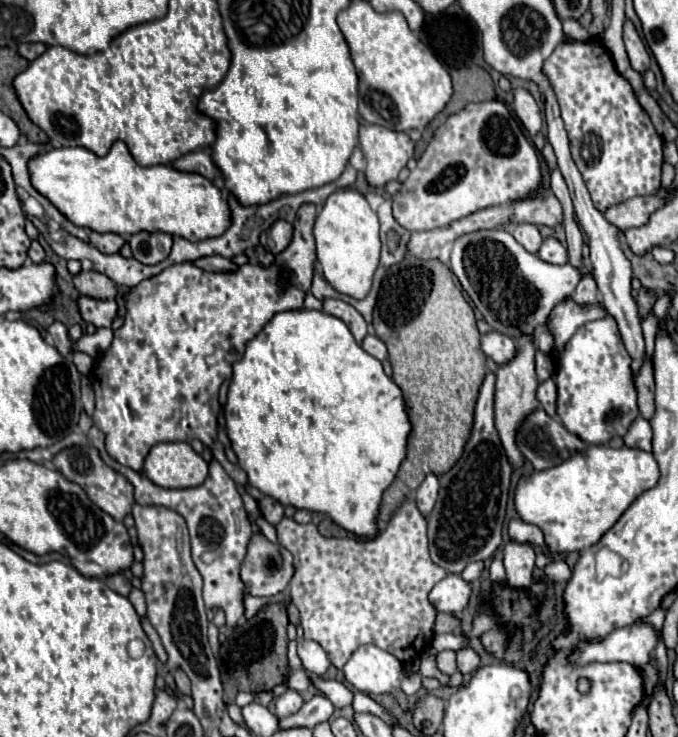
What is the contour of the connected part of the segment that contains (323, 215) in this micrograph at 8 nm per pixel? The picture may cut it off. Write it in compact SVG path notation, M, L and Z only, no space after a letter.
M353 188L333 192L317 216L315 242L317 262L325 280L337 292L363 300L373 286L373 276L381 258L379 220L377 214L369 208L365 196L361 196Z

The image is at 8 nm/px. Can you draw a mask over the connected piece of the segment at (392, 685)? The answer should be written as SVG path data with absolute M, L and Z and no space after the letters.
M367 644L359 646L343 668L351 686L365 694L389 694L399 688L405 666L389 652Z

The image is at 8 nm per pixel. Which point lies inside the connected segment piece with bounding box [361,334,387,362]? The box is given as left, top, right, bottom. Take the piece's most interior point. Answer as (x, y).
(372, 344)

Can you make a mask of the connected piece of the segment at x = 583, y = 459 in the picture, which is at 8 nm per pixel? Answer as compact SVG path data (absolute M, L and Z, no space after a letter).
M587 446L587 450L573 454L567 462L543 470L533 472L529 478L521 478L515 492L515 508L519 516L535 524L545 534L545 544L549 552L573 552L583 550L599 542L599 538L619 520L619 516L629 508L629 504L641 496L645 490L651 490L659 482L659 466L651 452L633 450L633 448L611 448L611 446Z

